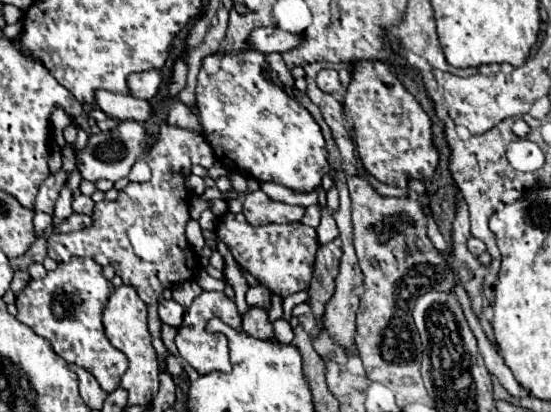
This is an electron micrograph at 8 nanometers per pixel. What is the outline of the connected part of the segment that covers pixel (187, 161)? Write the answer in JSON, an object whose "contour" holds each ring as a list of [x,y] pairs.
{"contour":[[[169,123],[161,125],[157,143],[145,153],[143,159],[151,167],[151,173],[153,173],[153,177],[147,183],[129,183],[123,191],[119,191],[119,197],[115,201],[97,203],[95,211],[93,211],[93,225],[89,229],[81,229],[81,231],[73,231],[73,233],[53,233],[47,239],[47,243],[49,243],[47,251],[49,251],[49,257],[55,259],[57,263],[69,261],[71,257],[77,255],[77,257],[91,257],[101,267],[111,265],[115,269],[115,273],[123,279],[123,283],[131,285],[137,291],[137,295],[149,307],[149,331],[151,331],[153,347],[159,355],[161,371],[163,371],[165,369],[163,357],[167,355],[167,349],[159,335],[161,319],[157,317],[157,303],[159,303],[165,287],[173,287],[187,279],[193,279],[199,271],[199,265],[195,263],[197,259],[193,255],[193,249],[189,247],[189,241],[185,237],[185,225],[189,221],[189,203],[187,203],[189,193],[187,193],[185,183],[187,183],[187,177],[191,175],[193,165],[205,165],[205,169],[211,169],[215,159],[213,159],[213,151],[211,151],[207,139],[199,131],[173,127]]]}

